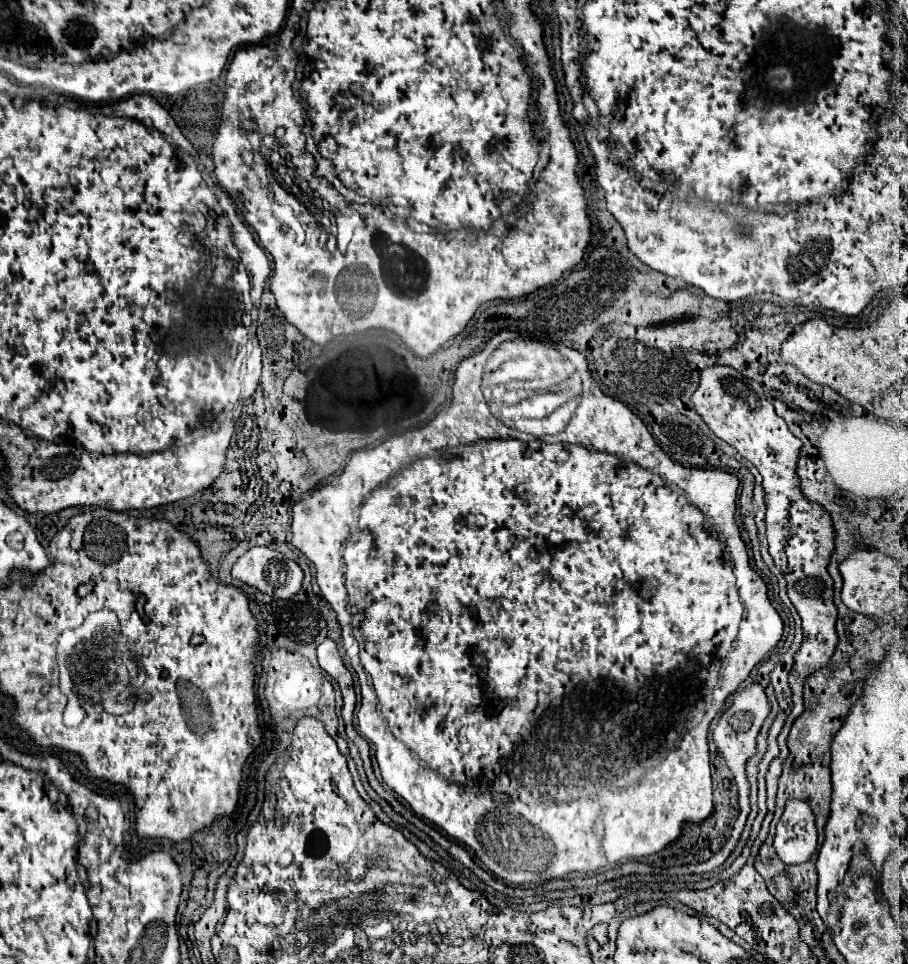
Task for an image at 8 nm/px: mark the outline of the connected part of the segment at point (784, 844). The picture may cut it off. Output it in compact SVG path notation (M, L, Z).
M800 799L786 803L784 815L776 825L774 849L786 865L804 863L818 847L814 811Z

